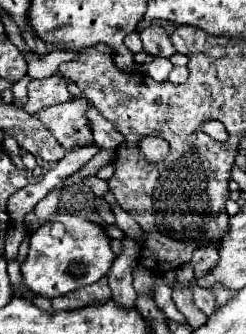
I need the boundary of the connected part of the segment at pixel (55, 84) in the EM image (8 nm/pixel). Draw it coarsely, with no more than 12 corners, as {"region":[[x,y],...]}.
{"region":[[32,79],[24,111],[68,101],[68,79]]}

